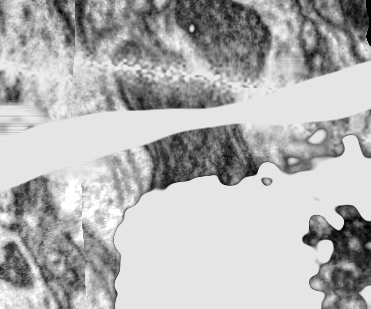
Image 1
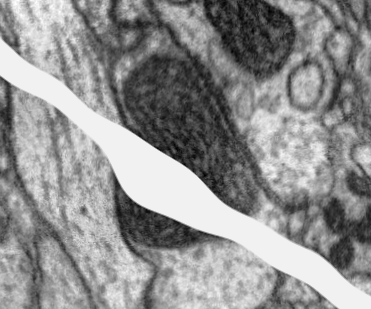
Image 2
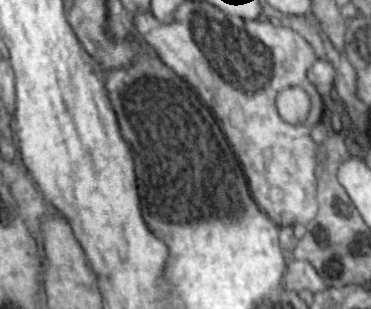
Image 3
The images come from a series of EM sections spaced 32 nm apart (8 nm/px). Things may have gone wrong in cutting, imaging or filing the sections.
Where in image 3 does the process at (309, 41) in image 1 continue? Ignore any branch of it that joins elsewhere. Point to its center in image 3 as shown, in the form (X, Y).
(322, 74)

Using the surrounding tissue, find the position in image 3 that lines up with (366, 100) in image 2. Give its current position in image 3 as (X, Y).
(355, 118)

